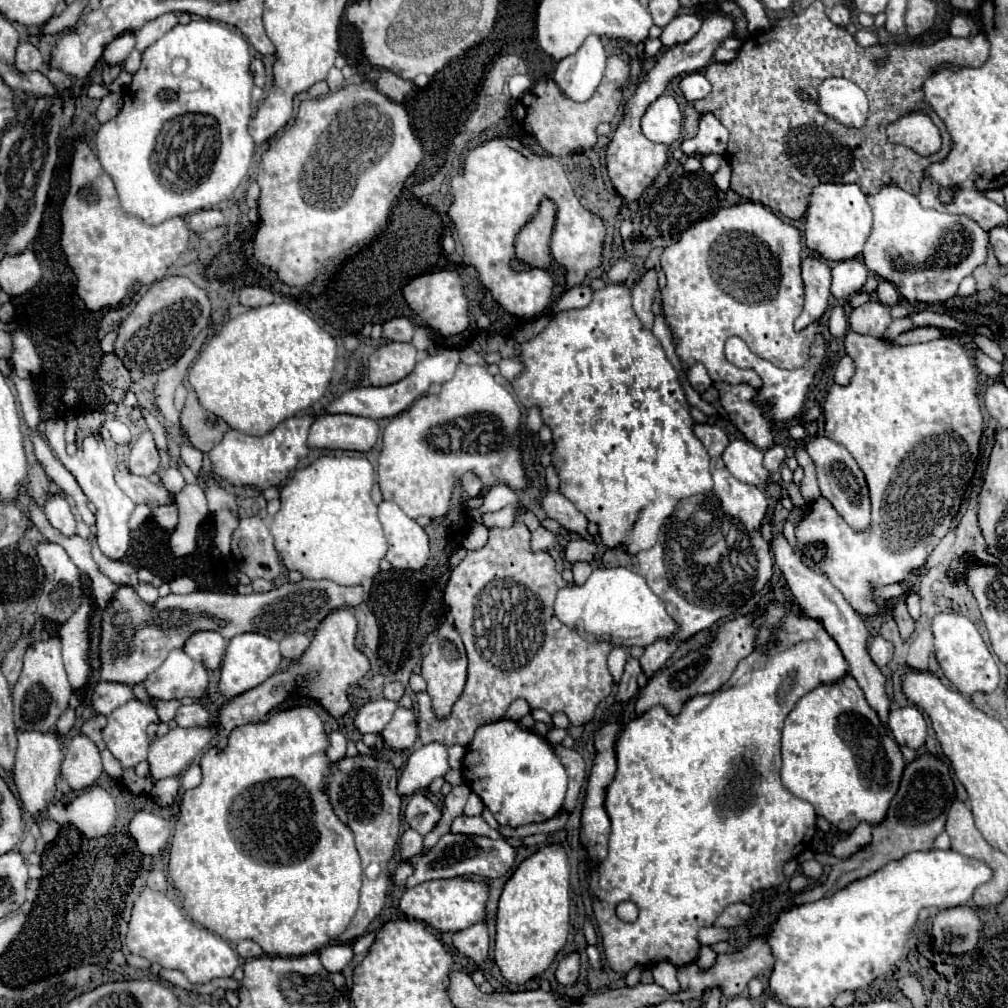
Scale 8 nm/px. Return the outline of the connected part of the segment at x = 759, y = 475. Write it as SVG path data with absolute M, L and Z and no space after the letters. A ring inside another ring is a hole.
M734 439L724 449L722 459L724 459L728 471L736 479L764 489L764 485L770 479L770 473L762 465L762 455L764 453L758 447L754 447L750 441Z

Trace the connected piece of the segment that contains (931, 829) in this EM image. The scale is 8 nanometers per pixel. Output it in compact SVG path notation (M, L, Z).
M928 751L920 753L914 761L906 763L902 779L900 779L900 787L886 811L884 821L880 821L872 827L872 841L868 845L864 845L864 849L858 849L858 853L852 853L852 857L836 859L832 865L832 871L828 873L828 881L814 889L802 891L792 901L792 905L810 903L810 901L828 897L828 895L836 893L838 889L846 887L848 883L872 875L874 871L882 869L888 861L900 859L910 851L930 851L934 845L934 839L944 831L946 813L948 813L954 797L956 797L956 789L954 789L950 769L944 763L944 759L940 759L938 755L932 755Z

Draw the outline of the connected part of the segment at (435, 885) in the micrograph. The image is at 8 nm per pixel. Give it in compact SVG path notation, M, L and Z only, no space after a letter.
M462 877L436 879L436 881L426 881L412 889L406 889L404 895L400 897L400 911L406 917L424 921L442 933L458 933L484 919L488 895L490 895L490 887L486 881L472 881Z

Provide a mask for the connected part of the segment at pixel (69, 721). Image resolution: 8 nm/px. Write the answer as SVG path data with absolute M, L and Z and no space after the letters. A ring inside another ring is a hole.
M68 707L68 709L60 715L60 719L58 719L58 723L56 723L56 731L58 731L60 735L66 735L66 733L72 729L74 721L76 721L76 711L74 711L72 707Z

